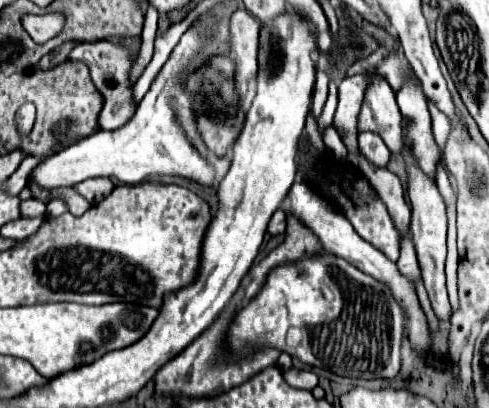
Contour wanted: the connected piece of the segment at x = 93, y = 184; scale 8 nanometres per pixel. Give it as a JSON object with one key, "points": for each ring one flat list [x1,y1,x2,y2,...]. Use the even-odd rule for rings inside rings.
{"points":[[89,178,89,180,73,186,73,190,77,194,81,194,89,204,97,204,104,200,114,187,109,178]]}

